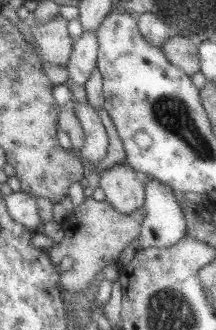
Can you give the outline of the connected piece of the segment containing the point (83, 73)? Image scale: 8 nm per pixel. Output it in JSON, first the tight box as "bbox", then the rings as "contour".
{"bbox":[67,30,97,85],"contour":[[[95,30],[83,32],[72,44],[72,52],[67,65],[68,79],[75,85],[83,85],[96,67],[97,36]]]}

